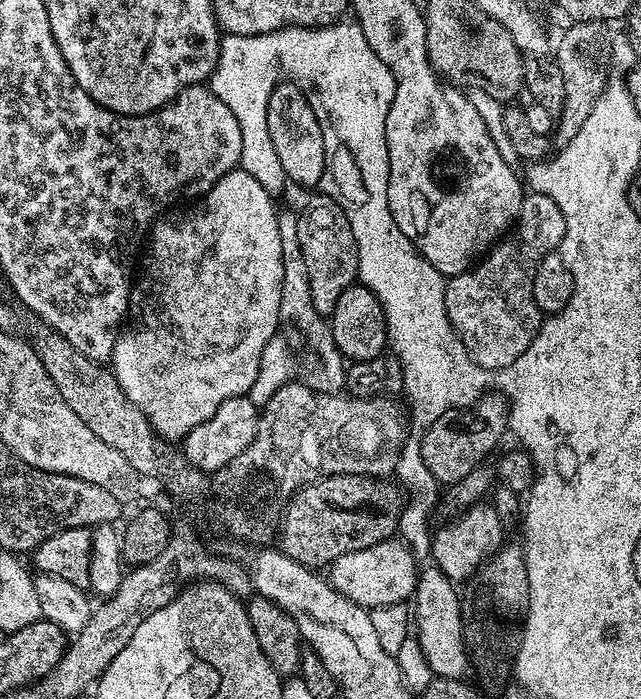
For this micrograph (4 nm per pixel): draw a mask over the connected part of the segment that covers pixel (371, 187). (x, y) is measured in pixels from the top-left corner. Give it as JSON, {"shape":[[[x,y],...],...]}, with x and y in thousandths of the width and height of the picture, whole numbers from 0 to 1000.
{"shape":[[[526,31],[515,34],[509,40],[437,40],[432,46],[417,46],[407,52],[359,52],[351,50],[343,59],[343,82],[337,90],[337,97],[331,102],[328,110],[328,124],[331,132],[340,140],[346,140],[346,146],[353,146],[353,152],[359,152],[359,157],[365,163],[365,169],[371,169],[371,180],[387,177],[387,166],[393,166],[393,149],[406,149],[406,143],[412,143],[412,137],[423,137],[424,130],[431,127],[432,120],[438,119],[440,112],[448,112],[459,117],[480,137],[484,152],[490,157],[490,163],[496,169],[496,175],[502,180],[502,192],[505,193],[505,247],[499,256],[496,269],[498,273],[505,273],[504,279],[510,285],[530,293],[530,298],[540,306],[540,312],[546,318],[546,329],[552,329],[552,346],[559,352],[559,396],[560,405],[568,406],[590,426],[590,432],[596,432],[599,448],[602,449],[602,461],[605,462],[605,491],[616,514],[624,516],[624,525],[630,534],[630,546],[633,551],[633,567],[643,571],[643,584],[649,588],[649,595],[660,604],[672,604],[682,601],[685,595],[694,595],[697,589],[707,587],[724,587],[736,578],[749,565],[754,568],[763,559],[761,548],[766,546],[769,534],[760,526],[754,526],[749,521],[741,521],[736,516],[736,508],[724,499],[724,492],[718,486],[718,479],[713,478],[708,465],[699,459],[699,445],[696,443],[696,421],[693,409],[696,405],[694,396],[686,393],[683,386],[677,386],[677,381],[671,381],[671,375],[665,375],[665,369],[651,361],[649,353],[640,346],[640,340],[633,340],[633,335],[627,335],[627,329],[621,323],[621,318],[615,318],[615,306],[608,300],[608,289],[605,288],[605,205],[602,203],[602,169],[605,159],[612,150],[612,142],[618,134],[618,109],[596,89],[596,83],[590,83],[590,77],[583,72],[577,72],[577,60],[571,60],[571,49],[565,49],[560,33],[548,31],[549,34],[537,34],[538,31]]]}

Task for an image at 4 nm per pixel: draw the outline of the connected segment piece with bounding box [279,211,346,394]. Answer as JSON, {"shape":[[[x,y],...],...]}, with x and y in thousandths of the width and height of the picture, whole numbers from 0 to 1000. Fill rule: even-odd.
{"shape":[[[435,305],[440,340],[440,415],[437,416],[437,462],[465,505],[465,538],[479,555],[491,561],[524,564],[540,549],[540,516],[521,489],[516,462],[496,443],[490,443],[490,421],[484,415],[484,398],[477,386],[477,369],[465,340],[468,316],[463,305]]]}

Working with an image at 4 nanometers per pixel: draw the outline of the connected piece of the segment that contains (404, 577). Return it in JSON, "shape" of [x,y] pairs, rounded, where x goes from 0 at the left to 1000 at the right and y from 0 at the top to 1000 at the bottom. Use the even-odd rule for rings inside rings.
{"shape":[[[607,770],[583,781],[571,781],[571,787],[534,793],[534,798],[518,803],[509,824],[518,841],[546,856],[546,861],[576,873],[605,871],[647,854],[652,803],[629,773]]]}

